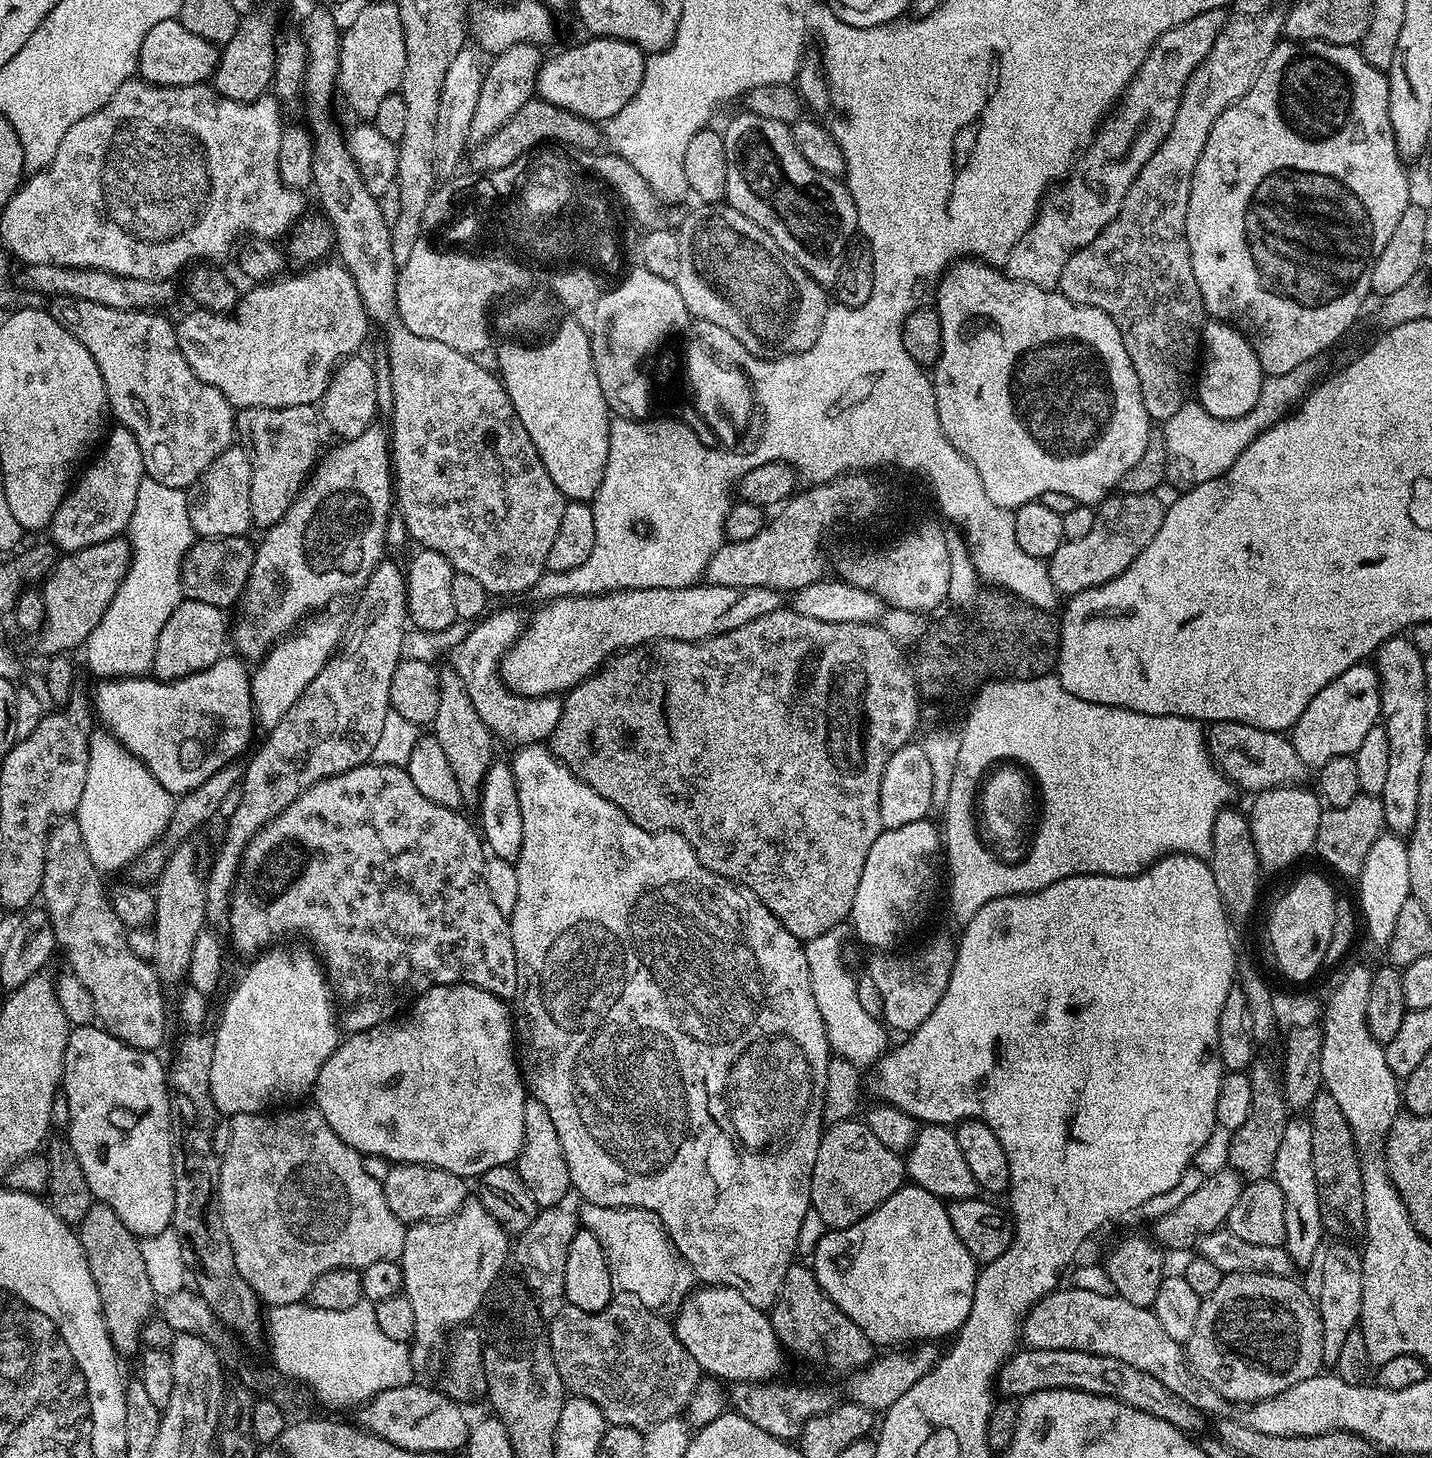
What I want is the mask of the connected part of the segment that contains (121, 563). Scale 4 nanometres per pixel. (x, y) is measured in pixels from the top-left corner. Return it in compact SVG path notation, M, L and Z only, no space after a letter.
M124 538L100 542L98 546L69 552L57 559L56 567L42 584L44 627L38 639L45 657L67 653L70 650L67 648L76 648L79 644L80 647L87 645L89 634L102 622L102 614L106 614L131 566L132 546Z

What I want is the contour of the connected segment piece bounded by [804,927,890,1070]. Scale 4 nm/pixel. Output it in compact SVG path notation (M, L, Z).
M838 927L826 930L826 934L818 934L818 938L804 944L804 953L810 966L810 986L814 986L814 1002L818 1002L818 1011L822 1013L822 1022L826 1026L829 1049L864 1070L867 1069L867 1064L875 1065L889 1051L890 1032L877 1017L866 1014L864 1007L858 1002L857 977L852 976L847 962L844 961L844 931L843 927Z

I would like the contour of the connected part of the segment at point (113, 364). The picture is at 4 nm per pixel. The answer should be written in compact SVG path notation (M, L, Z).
M53 295L51 299L52 305L47 305L46 311L66 331L74 334L74 338L78 338L78 342L82 342L82 346L86 346L86 350L90 350L94 362L98 362L98 370L102 374L102 382L106 386L108 407L111 415L114 417L114 420L116 416L115 423L119 427L130 430L130 434L134 434L134 438L138 438L138 450L142 450L142 462L144 463L147 479L153 480L154 482L162 482L162 486L174 486L175 488L183 488L185 490L191 488L199 480L201 474L208 469L210 462L214 462L214 458L218 458L218 454L222 454L233 443L234 409L219 390L199 380L194 374L194 370L190 370L190 362L186 362L186 358L182 358L182 354L180 353L178 338L176 337L176 324L173 321L168 321L164 316L159 316L161 313L156 310L132 311L130 309L114 309L111 306L99 305L97 302L83 301L82 298L64 295Z

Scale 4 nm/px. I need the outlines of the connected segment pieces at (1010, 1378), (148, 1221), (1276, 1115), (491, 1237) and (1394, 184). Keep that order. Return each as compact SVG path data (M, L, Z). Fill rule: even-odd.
M1025 1347L1014 1352L1011 1359L1000 1368L996 1383L1003 1397L1023 1399L1040 1389L1077 1389L1095 1396L1112 1397L1143 1413L1153 1414L1185 1434L1196 1434L1204 1428L1205 1413L1199 1412L1190 1402L1178 1398L1174 1390L1167 1389L1144 1370L1135 1369L1110 1355L1090 1354L1089 1351L1054 1350L1053 1348Z
M81 1024L68 1034L64 1055L62 1091L69 1103L66 1129L68 1145L78 1154L78 1163L90 1185L93 1201L110 1206L137 1238L162 1234L172 1227L174 1178L172 1177L172 1101L166 1064L152 1050L131 1048L103 1027Z
M1263 1058L1252 1061L1248 1072L1250 1090L1254 1094L1254 1102L1250 1102L1250 1116L1242 1126L1232 1134L1230 1142L1229 1165L1245 1181L1267 1180L1274 1170L1274 1158L1278 1158L1278 1146L1282 1146L1282 1134L1290 1119L1290 1109L1284 1103L1284 1090L1278 1068Z
M476 1198L469 1199L453 1216L444 1220L405 1227L402 1254L398 1263L404 1279L403 1295L408 1297L411 1309L414 1310L414 1334L410 1341L410 1351L412 1367L417 1373L426 1371L439 1356L441 1359L446 1348L446 1337L471 1321L468 1319L479 1310L484 1295L499 1278L507 1260L510 1260L510 1237Z
M1285 39L1277 44L1270 58L1266 58L1248 93L1231 104L1218 118L1218 122L1214 122L1190 182L1190 202L1186 206L1186 242L1190 246L1194 282L1198 282L1205 313L1211 319L1231 324L1244 335L1254 354L1258 354L1258 362L1265 377L1290 374L1294 366L1315 361L1315 356L1334 347L1351 330L1352 323L1359 318L1364 308L1364 299L1369 299L1372 291L1370 274L1374 274L1378 254L1382 254L1386 242L1390 242L1390 234L1394 234L1398 226L1398 218L1402 218L1410 206L1408 175L1409 169L1398 150L1394 126L1390 122L1388 77L1381 69L1372 66L1355 44Z

